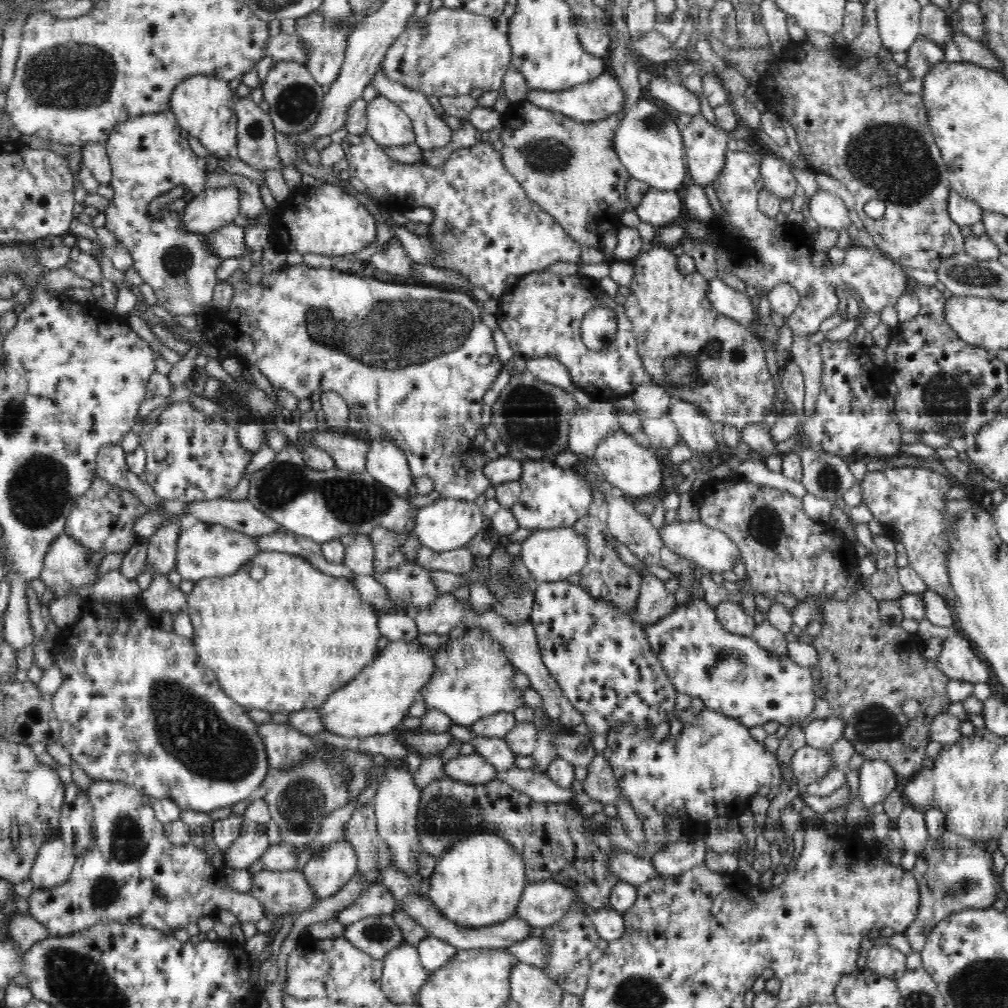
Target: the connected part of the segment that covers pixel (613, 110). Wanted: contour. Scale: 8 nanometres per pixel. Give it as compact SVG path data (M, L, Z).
M609 71L593 78L590 82L563 91L552 92L531 89L530 94L528 94L528 102L539 108L561 113L580 123L597 123L598 120L605 120L614 114L620 114L626 106L621 84L617 77Z

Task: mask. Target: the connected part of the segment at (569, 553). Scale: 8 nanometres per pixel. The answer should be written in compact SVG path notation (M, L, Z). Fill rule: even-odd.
M572 527L551 530L536 529L532 532L521 544L521 559L538 583L565 580L572 574L580 573L588 562L588 541L586 541L586 537L574 532Z

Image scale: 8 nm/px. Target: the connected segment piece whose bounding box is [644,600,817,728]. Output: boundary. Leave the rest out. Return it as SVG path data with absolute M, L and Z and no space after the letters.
M692 600L677 605L674 612L656 621L656 624L644 625L646 639L650 649L674 683L676 692L688 694L692 698L703 700L705 708L720 711L722 714L736 719L739 723L752 728L776 720L790 728L792 725L806 720L814 710L817 695L813 689L814 679L810 669L791 661L788 656L778 657L770 651L758 646L752 636L742 636L728 632L718 621L714 607L705 600Z

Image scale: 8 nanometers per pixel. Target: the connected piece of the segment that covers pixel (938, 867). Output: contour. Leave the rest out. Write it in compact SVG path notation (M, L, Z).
M944 831L942 836L931 838L922 852L917 853L917 861L910 872L919 884L920 904L916 920L904 933L910 942L912 952L924 949L926 938L936 924L946 916L966 909L990 908L1002 889L1000 876L994 873L992 856L987 851L988 843L979 839L970 840L952 831Z

